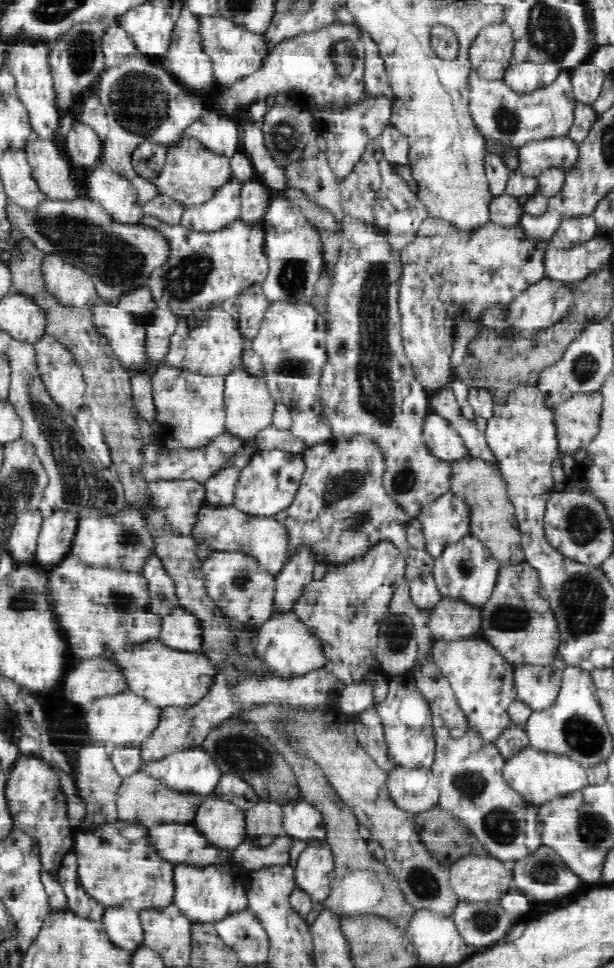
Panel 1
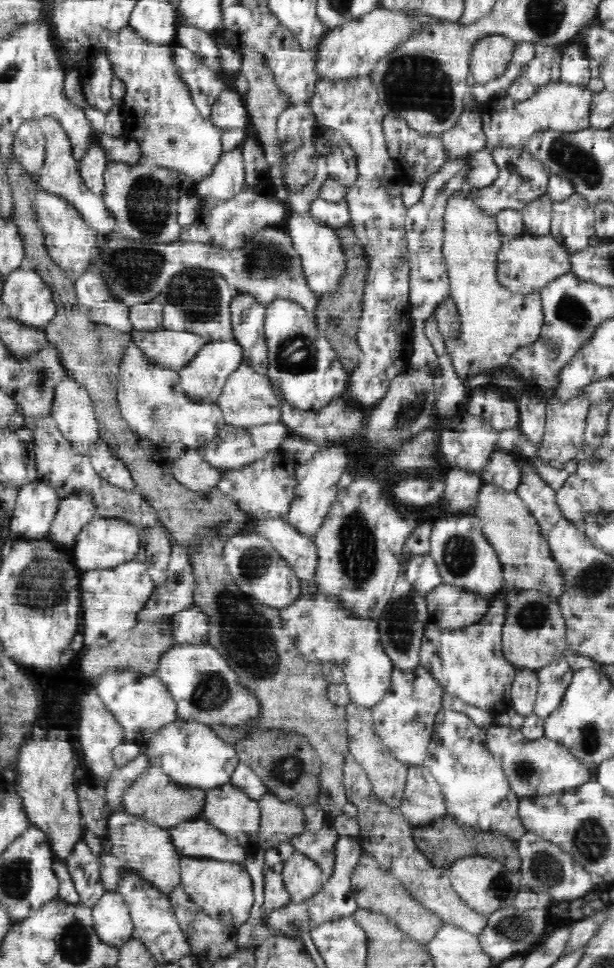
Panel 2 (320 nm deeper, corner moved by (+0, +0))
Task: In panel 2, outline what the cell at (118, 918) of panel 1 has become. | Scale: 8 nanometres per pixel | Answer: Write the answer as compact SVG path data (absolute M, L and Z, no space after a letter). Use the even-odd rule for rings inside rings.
M116 890L115 892L105 892L98 904L92 908L93 924L100 939L110 946L124 946L134 935L133 921L129 913L129 908L124 902L123 896Z

